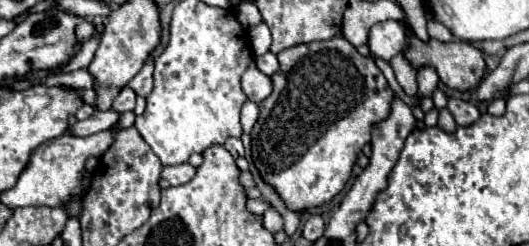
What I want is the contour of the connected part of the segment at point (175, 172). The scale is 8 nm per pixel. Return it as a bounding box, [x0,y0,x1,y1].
[159,162,195,188]

